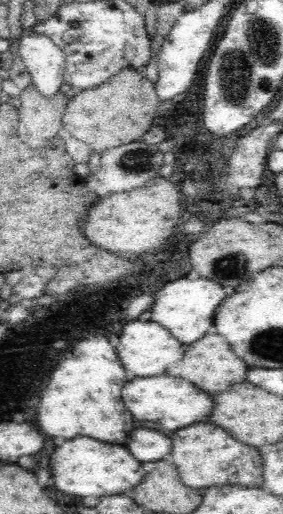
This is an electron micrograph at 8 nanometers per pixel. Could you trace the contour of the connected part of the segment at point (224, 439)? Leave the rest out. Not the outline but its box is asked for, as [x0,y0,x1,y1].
[168,423,263,491]

